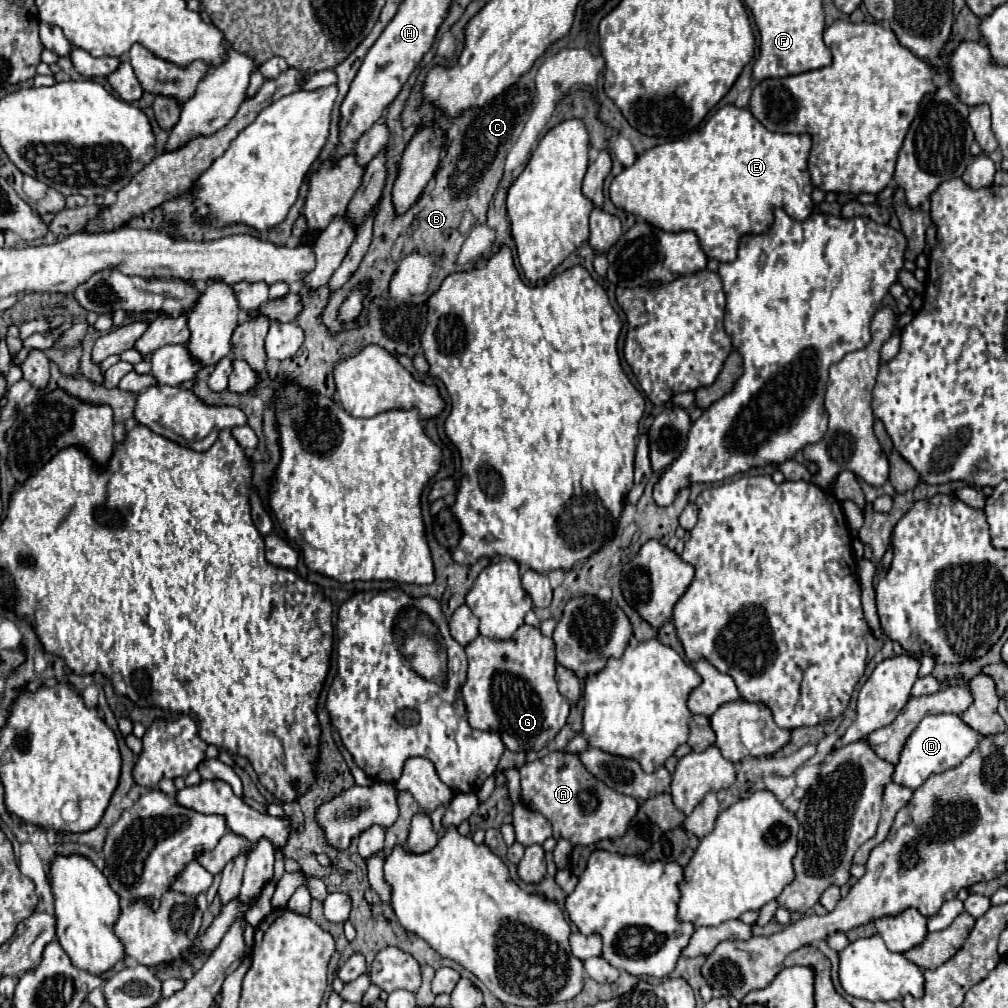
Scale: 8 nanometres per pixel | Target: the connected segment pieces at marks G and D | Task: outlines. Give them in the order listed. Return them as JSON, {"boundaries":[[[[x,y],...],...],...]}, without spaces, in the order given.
{"boundaries":[[[[524,623],[506,641],[478,635],[464,651],[468,657],[468,673],[460,695],[472,729],[496,731],[512,751],[534,751],[542,749],[566,725],[570,705],[556,687],[552,637]]],[[[938,713],[938,715],[926,715],[912,735],[908,737],[904,749],[900,751],[900,759],[894,765],[892,781],[898,785],[904,785],[908,789],[918,789],[930,775],[946,771],[950,767],[956,767],[964,757],[970,755],[970,751],[976,747],[976,731],[972,731],[958,715],[950,713]]]]}

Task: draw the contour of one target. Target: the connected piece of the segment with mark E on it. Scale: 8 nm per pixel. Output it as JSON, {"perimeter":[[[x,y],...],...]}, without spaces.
{"perimeter":[[[734,105],[720,107],[690,135],[656,145],[638,155],[634,165],[624,167],[610,185],[614,205],[632,215],[642,215],[644,221],[662,231],[694,231],[706,253],[716,261],[734,261],[742,233],[762,233],[772,225],[772,211],[782,207],[790,217],[804,221],[812,213],[812,181],[808,173],[808,135],[784,135],[768,131],[752,117],[748,109]]]}

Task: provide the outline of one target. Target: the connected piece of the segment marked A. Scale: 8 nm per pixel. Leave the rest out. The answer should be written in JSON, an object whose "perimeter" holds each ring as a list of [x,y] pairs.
{"perimeter":[[[556,751],[532,763],[524,763],[520,767],[520,779],[522,803],[532,811],[540,811],[552,823],[554,839],[564,837],[574,845],[592,845],[606,837],[620,837],[638,809],[638,801],[634,797],[602,785],[602,781],[582,767],[574,753]]]}

